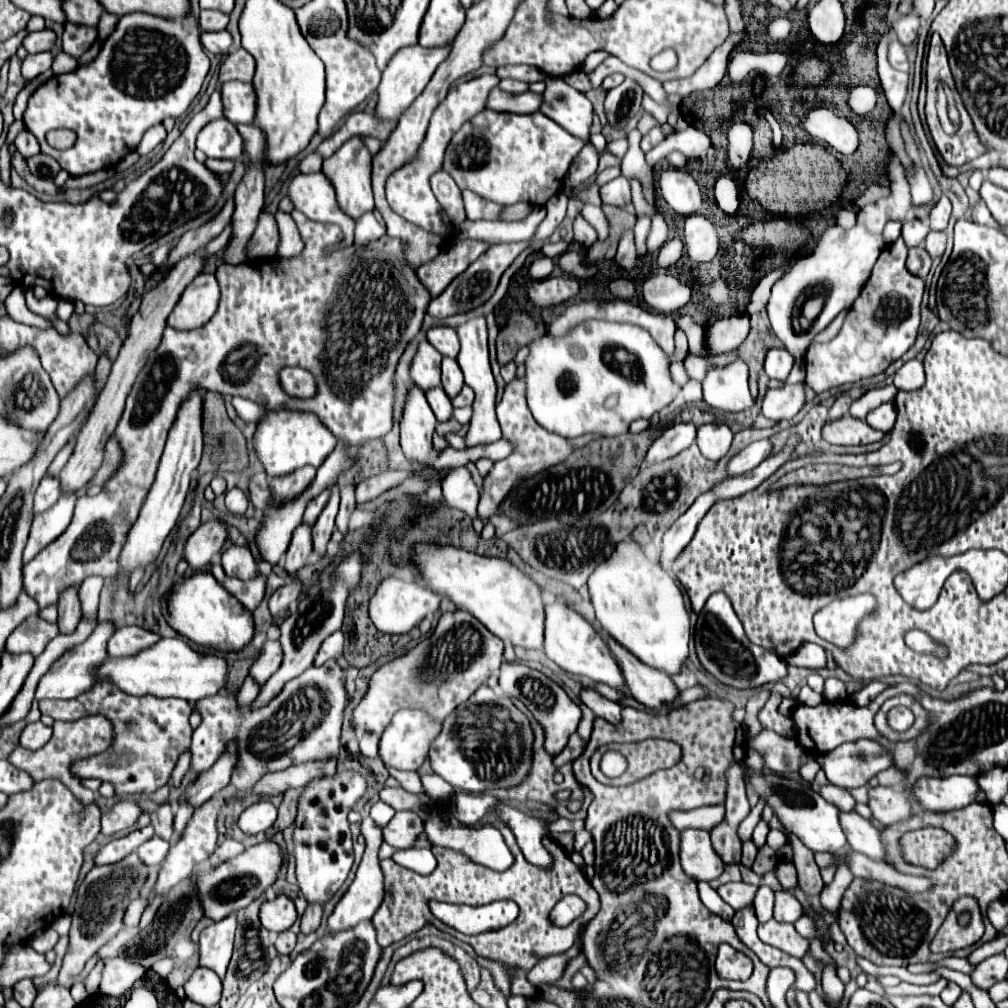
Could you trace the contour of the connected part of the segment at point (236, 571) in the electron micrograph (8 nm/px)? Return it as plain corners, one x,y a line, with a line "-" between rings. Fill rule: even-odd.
229,547
221,557
221,565
227,577
239,577
239,579
251,579
259,571
257,561
253,559
247,547

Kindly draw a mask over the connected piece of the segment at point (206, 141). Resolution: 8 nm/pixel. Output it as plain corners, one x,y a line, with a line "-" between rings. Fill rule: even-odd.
225,117
207,123
197,135
197,149
213,159
237,159
241,157
243,139
233,123

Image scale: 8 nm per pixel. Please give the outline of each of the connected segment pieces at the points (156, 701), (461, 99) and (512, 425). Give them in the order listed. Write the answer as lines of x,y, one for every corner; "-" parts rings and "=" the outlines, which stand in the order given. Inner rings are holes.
99,681
91,691
69,699
43,699
39,701
39,711
51,715
57,721
75,721
89,715
103,715
113,725
111,747
99,755
79,759
71,763
71,773
75,777
93,777
107,781
115,787
115,797
125,795
151,795
163,787
179,761
179,755
191,747
191,703
175,697
153,697
153,695
127,695
115,685
105,685
=
479,75
475,79
457,83
455,87
449,89
447,97
437,105
435,113
431,115
431,123
429,123
429,129
427,129
423,143
419,145
419,153
411,161
407,161
407,165
403,165
403,169
397,169
387,179
387,185
385,185
387,203
397,215
401,215
403,219
407,219
413,225
419,225
427,233
435,233
435,235
441,235
447,239
457,237
457,231
453,229
451,219
447,217
445,209
439,205
439,201
435,199
435,195
429,187
429,177
441,169
443,155
445,155
445,149
447,149
451,137
461,129
461,125
465,121
469,121
471,117
475,117
479,111
485,109
489,91
497,85
499,85
497,75
=
525,377
515,379
513,383
509,383
505,387
503,399
497,405
497,419
501,423
503,437
507,441
515,443
515,447
513,447
513,453
507,459
497,461
493,471
485,477
485,483
483,483
483,489
481,489
481,499
479,499
479,509
477,509
481,519
493,517
493,515
501,515
499,507
501,507
501,503
505,501
505,497
511,493
511,489
515,485
519,485
527,477
539,475
539,473
547,471
549,467
555,467
555,465
563,463
573,453
573,449
575,449
569,443
569,439
559,437
555,433
549,433
547,429
543,429
533,419
533,415
531,415
531,411
527,407
527,399
525,399

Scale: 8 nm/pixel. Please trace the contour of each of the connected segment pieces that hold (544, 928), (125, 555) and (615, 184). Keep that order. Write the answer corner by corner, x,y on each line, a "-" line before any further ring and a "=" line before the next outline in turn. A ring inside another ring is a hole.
491,815
491,817
485,817
483,823
493,823
497,829
501,829
503,836
507,836
509,849
515,857
513,865
507,871
499,873
499,871
487,869
483,865
475,865
475,863
471,863
471,859
467,855
455,853
453,849
443,849
443,847
433,847
435,855
439,855
439,865
431,875
419,875
415,871
409,871
409,869
397,865
391,859
381,861
381,869
385,875
385,901
387,901
389,911
385,911
385,905
381,905
383,909
379,909
379,913
375,913
375,917
373,917
373,925
377,929
377,941
381,947
387,947
395,941
405,939
409,933
419,931
425,923
431,923
437,929
451,933
459,941
469,943
477,955
483,955
489,959
499,959
505,965
517,967
513,973
513,981
511,981
511,993
523,995
523,997
535,997
537,987
533,987
527,981
527,971
543,957
565,953
567,949
571,949
575,945
575,939
577,939
581,927
599,913
599,895
591,887
591,883
583,875
583,871
569,859
569,853
563,851
551,837
543,837
543,845
553,857
553,867
547,871
541,871
535,865
529,865
525,861
513,833
501,821
497,821
-
569,893
579,895
587,903
587,911
581,917
577,917
571,925
557,927
549,921
549,913
555,907
555,903
-
451,897
455,897
455,903
472,906
485,905
495,899
513,899
519,905
519,917
511,925
507,925
499,931
487,931
487,933
469,937
469,935
463,935
463,933
443,925
443,921
433,917
433,913
429,911
427,903
431,899
441,899
441,901
451,903
=
193,389
177,413
177,419
169,431
169,439
157,469
155,483
141,507
139,519
129,531
127,543
121,553
121,573
131,573
137,565
147,567
157,559
163,547
163,541
167,539
167,535
177,523
177,517
181,513
181,507
189,491
191,475
195,473
201,461
201,449
203,449
203,391
=
621,175
609,183
605,183
601,187
601,199
607,205
615,205
615,207
625,207
627,203
631,203
631,191
629,191
629,181

